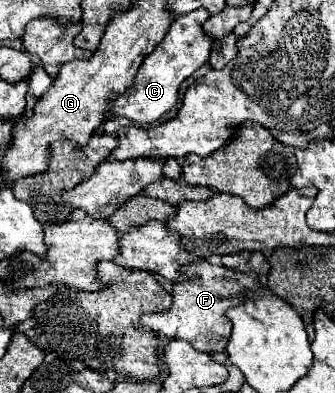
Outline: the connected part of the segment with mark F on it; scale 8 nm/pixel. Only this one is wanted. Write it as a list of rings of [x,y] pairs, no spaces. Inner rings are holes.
[[[197,261],[193,265],[183,265],[181,273],[185,275],[185,279],[173,283],[171,309],[161,311],[161,313],[141,315],[139,319],[141,325],[169,339],[183,339],[191,343],[197,351],[205,351],[205,353],[225,351],[229,335],[231,335],[231,323],[225,317],[225,311],[233,305],[243,303],[243,297],[239,297],[243,295],[243,291],[261,287],[259,277],[253,273],[245,275],[241,271],[233,271],[223,265],[213,265],[209,261]]]

